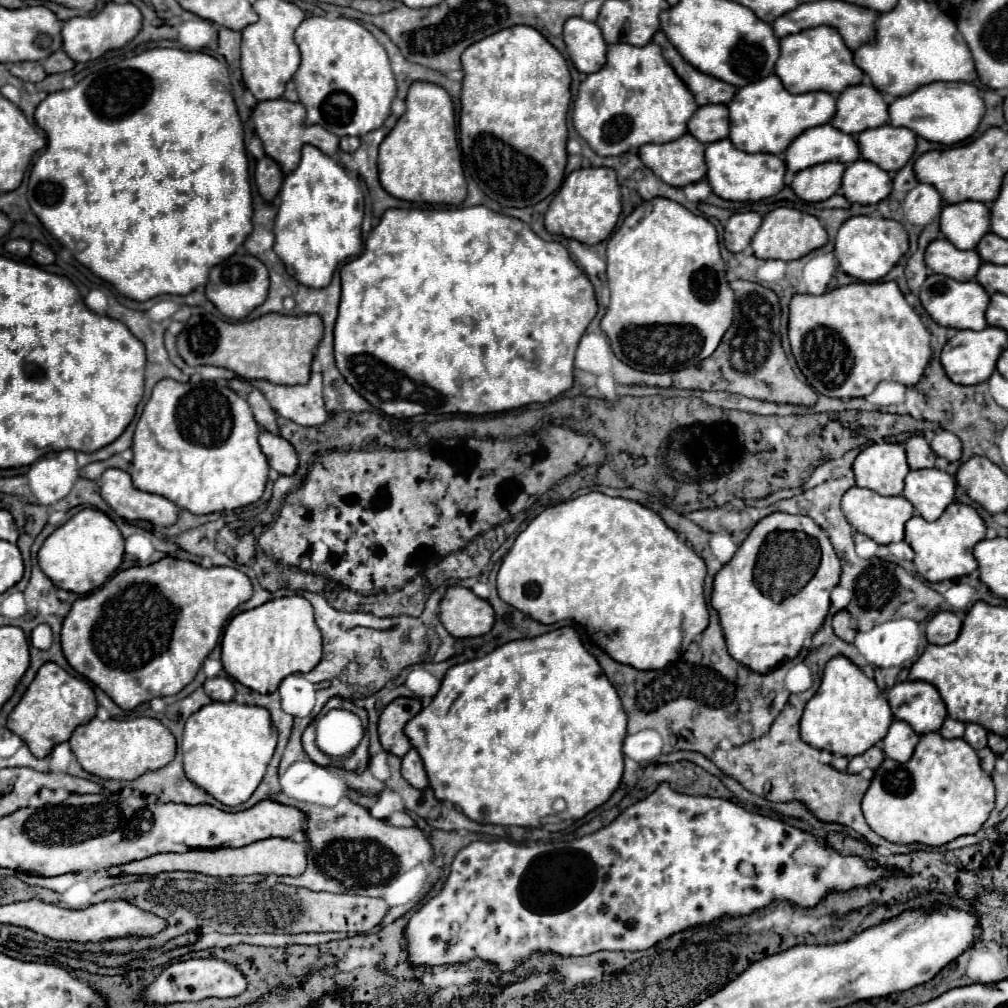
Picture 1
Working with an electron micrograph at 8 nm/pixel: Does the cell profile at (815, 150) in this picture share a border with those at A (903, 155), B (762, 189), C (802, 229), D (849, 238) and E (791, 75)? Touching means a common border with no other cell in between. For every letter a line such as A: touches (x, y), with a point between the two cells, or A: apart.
A: touches (858, 147)
B: touches (785, 163)
C: apart
D: apart
E: apart

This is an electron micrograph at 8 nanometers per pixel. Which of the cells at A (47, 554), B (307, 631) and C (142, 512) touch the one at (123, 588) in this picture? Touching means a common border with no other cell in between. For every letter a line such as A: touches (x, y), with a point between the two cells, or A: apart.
A: touches (103, 584)
B: touches (222, 629)
C: apart

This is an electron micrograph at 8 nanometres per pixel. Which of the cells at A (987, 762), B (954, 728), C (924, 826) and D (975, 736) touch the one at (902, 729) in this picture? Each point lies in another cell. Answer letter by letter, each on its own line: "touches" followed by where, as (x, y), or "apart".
A: apart
B: apart
C: touches (909, 758)
D: apart

